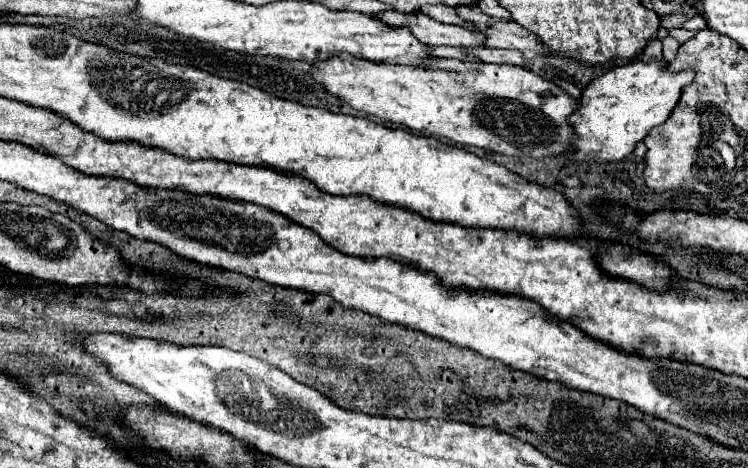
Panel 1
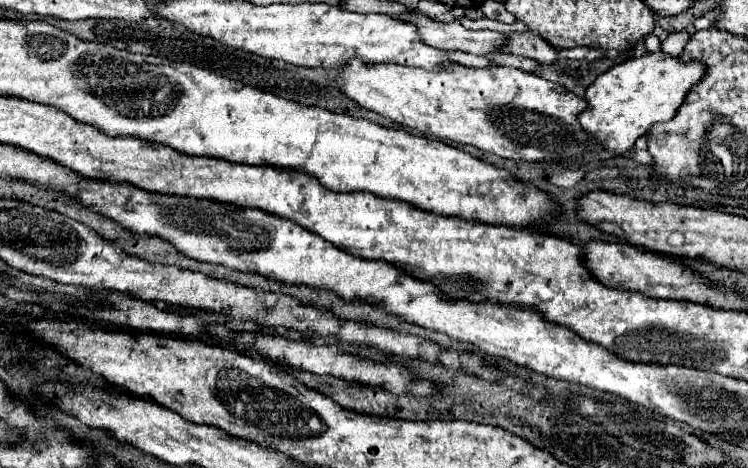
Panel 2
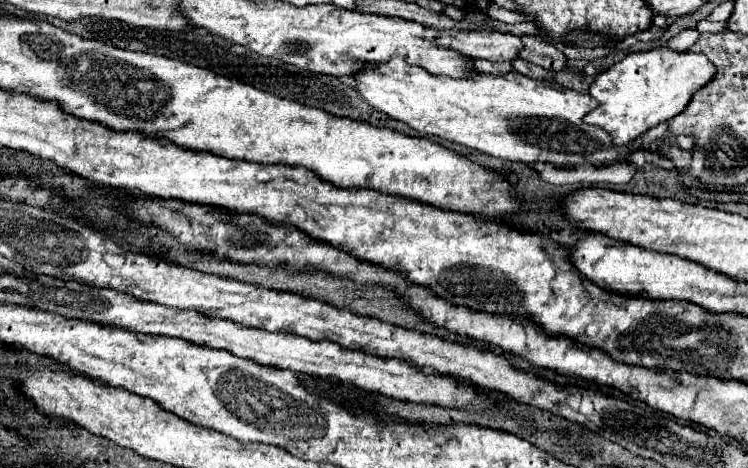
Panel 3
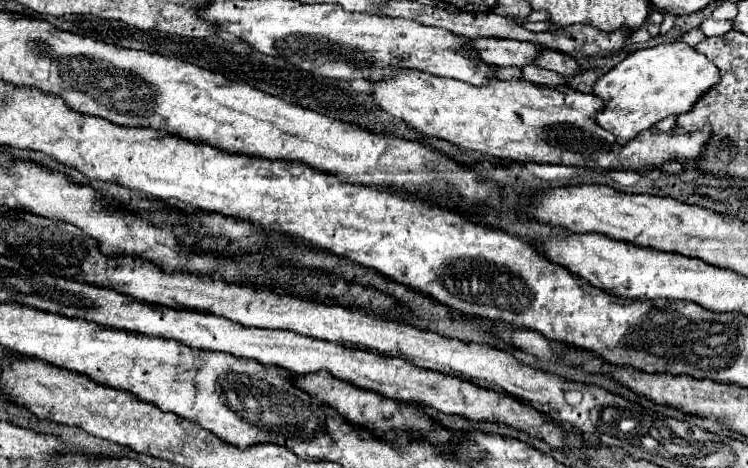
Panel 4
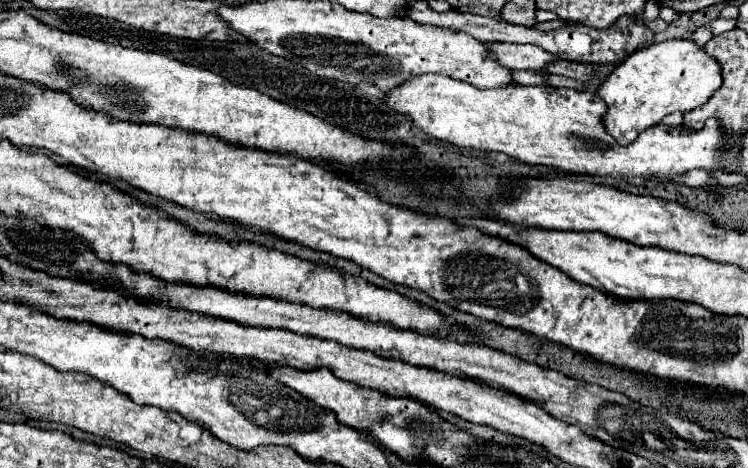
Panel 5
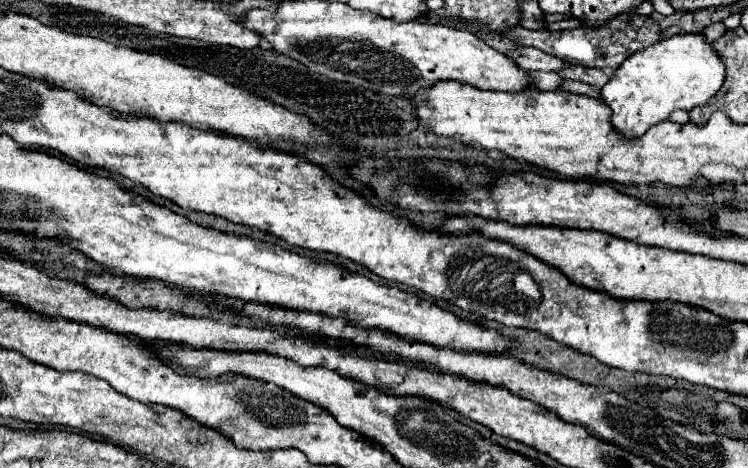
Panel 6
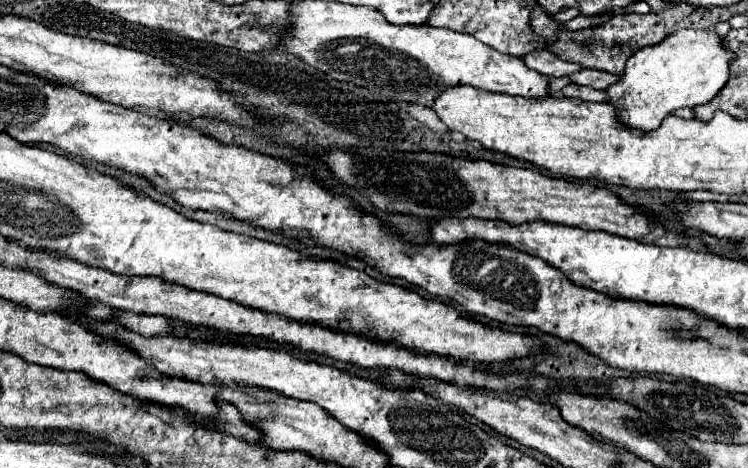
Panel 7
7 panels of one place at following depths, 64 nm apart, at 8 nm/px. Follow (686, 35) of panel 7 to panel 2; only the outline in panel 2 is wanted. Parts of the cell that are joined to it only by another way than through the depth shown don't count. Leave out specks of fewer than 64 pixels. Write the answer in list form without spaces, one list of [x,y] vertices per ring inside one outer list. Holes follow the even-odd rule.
[[[646,52],[640,58],[628,58],[600,74],[586,88],[584,100],[588,106],[578,114],[578,122],[582,130],[590,134],[592,144],[602,146],[614,156],[622,156],[652,128],[652,124],[674,118],[688,90],[704,76],[704,70],[700,62],[684,64],[678,58],[668,58],[664,52]]]

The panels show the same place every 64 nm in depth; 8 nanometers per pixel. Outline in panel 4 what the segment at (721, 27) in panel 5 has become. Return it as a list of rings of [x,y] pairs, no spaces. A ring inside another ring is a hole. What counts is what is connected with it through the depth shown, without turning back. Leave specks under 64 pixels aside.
[[[708,18],[708,20],[704,20],[704,22],[700,24],[700,30],[702,30],[706,36],[722,36],[722,34],[726,34],[726,32],[732,30],[732,24],[730,24],[730,22],[716,22],[716,20]]]

